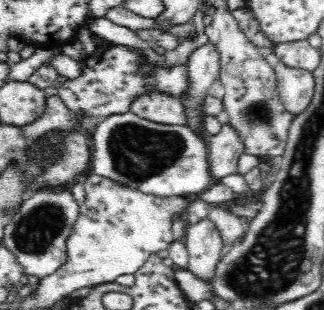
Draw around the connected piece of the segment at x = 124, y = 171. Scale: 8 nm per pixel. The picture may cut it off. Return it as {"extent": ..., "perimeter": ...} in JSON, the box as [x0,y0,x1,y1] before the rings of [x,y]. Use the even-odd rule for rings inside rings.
{"extent":[90,113,213,196],"perimeter":[[[122,113],[117,115],[112,115],[104,118],[103,120],[96,121],[92,124],[91,135],[90,135],[90,143],[92,143],[92,147],[94,147],[94,151],[91,151],[92,157],[92,172],[96,175],[100,175],[102,177],[108,177],[113,181],[116,181],[117,184],[124,185],[125,187],[130,187],[132,190],[136,189],[140,192],[146,192],[154,195],[160,196],[197,196],[200,192],[203,192],[213,183],[213,176],[210,170],[210,166],[208,165],[208,143],[206,134],[198,134],[198,132],[194,132],[190,126],[184,125],[166,125],[166,124],[158,124],[154,123],[154,121],[149,121],[148,119],[143,119],[134,113]]]}

